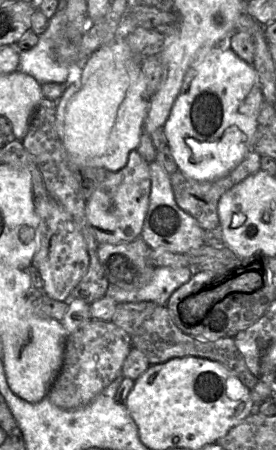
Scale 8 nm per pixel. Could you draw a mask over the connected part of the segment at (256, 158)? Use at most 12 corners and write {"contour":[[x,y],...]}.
{"contour":[[251,149],[232,171],[197,181],[170,175],[177,205],[204,230],[218,231],[221,196],[259,171]]}

